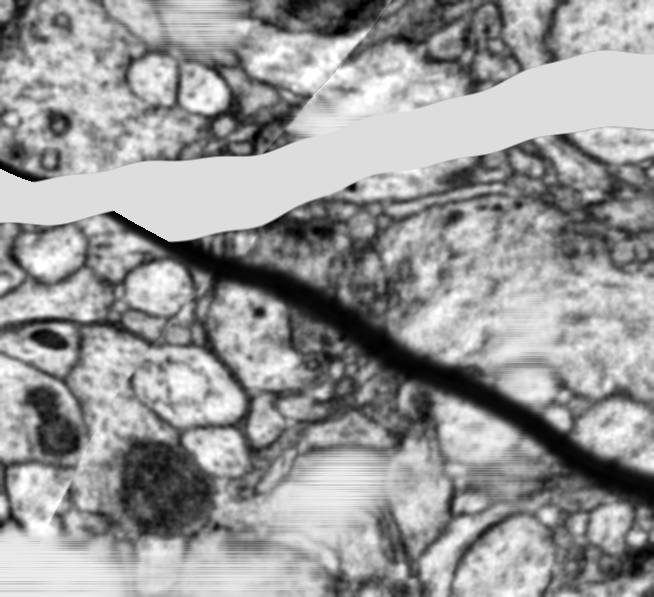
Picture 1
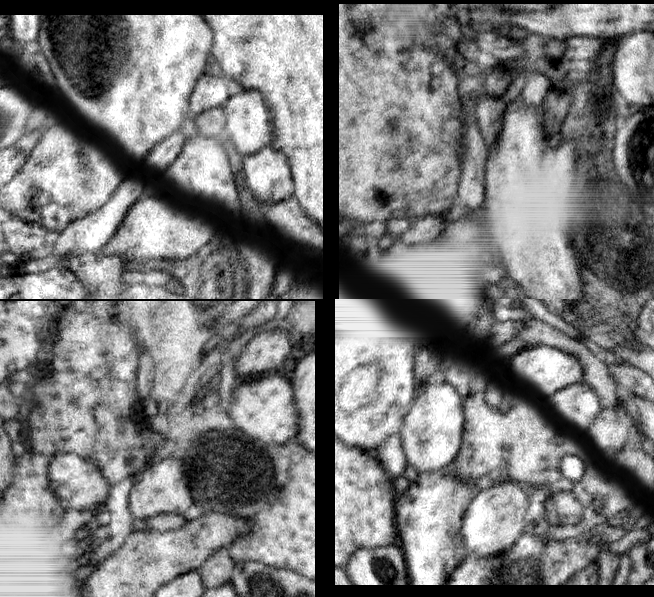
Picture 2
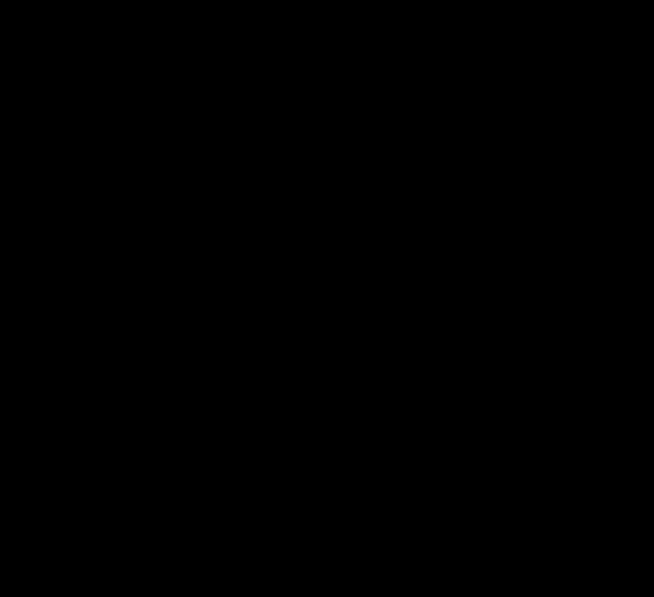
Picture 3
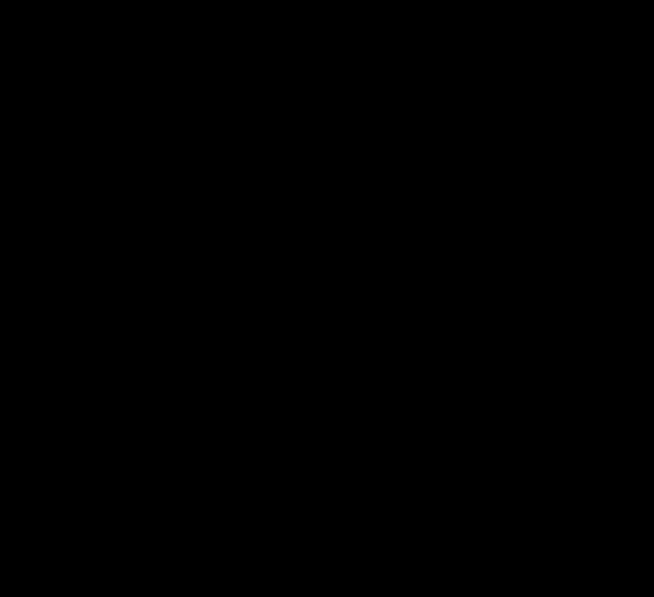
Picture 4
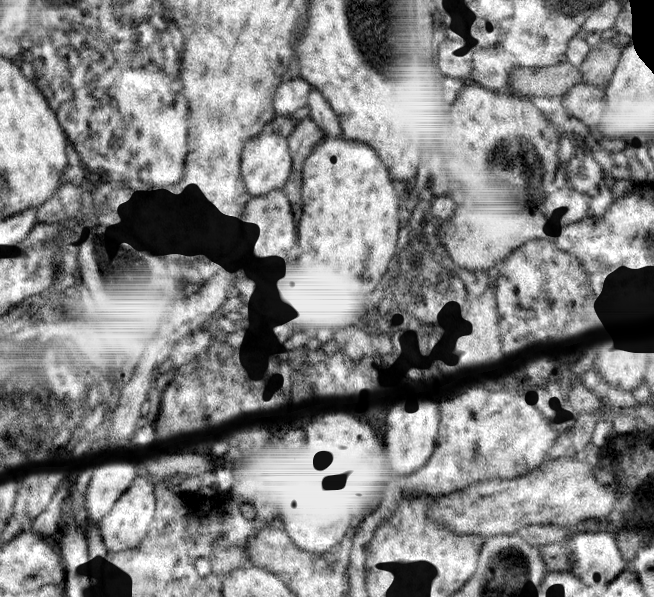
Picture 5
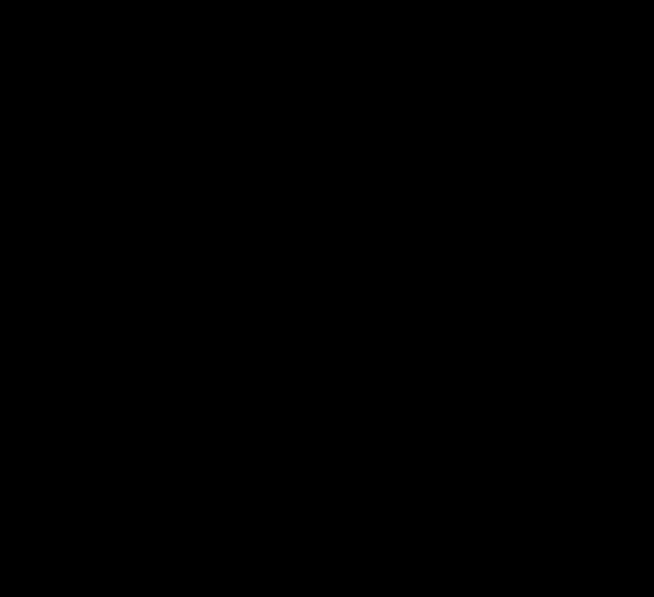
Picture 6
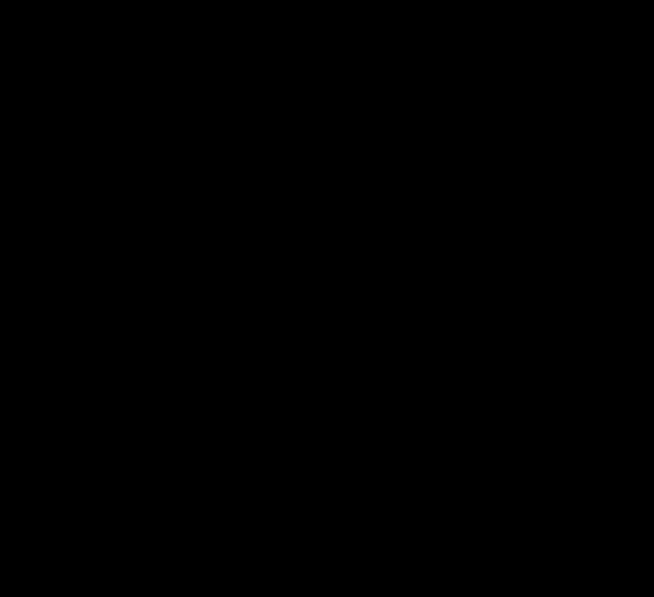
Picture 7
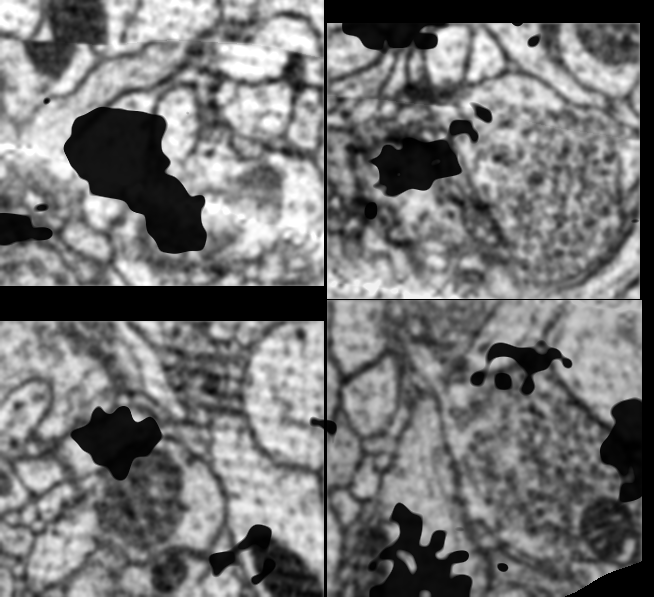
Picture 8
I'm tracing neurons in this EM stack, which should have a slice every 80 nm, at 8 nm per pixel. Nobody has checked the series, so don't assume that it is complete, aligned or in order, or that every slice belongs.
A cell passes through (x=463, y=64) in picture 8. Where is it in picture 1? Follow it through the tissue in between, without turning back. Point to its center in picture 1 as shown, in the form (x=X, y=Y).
(x=152, y=78)

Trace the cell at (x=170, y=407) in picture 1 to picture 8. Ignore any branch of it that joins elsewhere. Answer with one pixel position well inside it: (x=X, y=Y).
(x=261, y=109)

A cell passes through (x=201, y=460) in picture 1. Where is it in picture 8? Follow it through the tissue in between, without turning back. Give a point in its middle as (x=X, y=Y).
(x=177, y=122)

